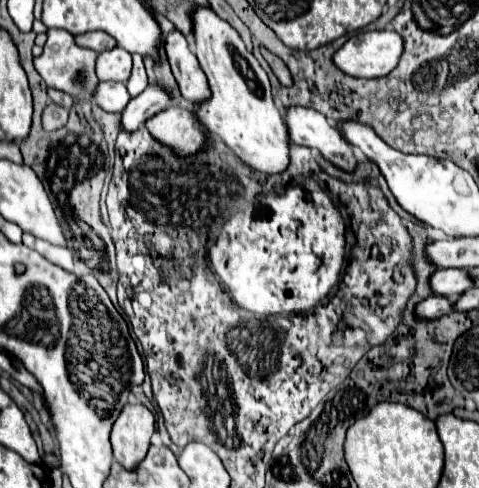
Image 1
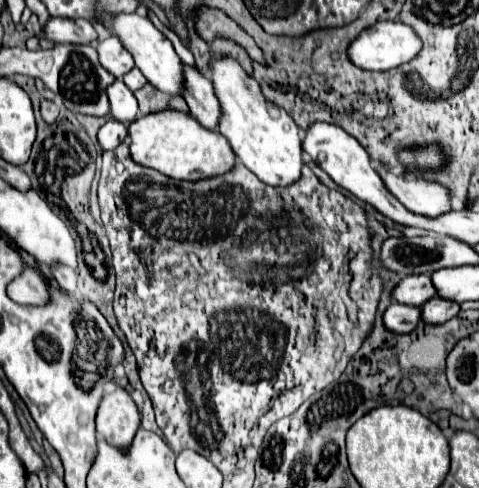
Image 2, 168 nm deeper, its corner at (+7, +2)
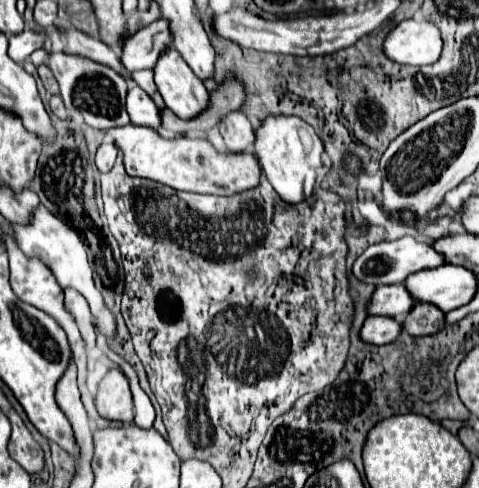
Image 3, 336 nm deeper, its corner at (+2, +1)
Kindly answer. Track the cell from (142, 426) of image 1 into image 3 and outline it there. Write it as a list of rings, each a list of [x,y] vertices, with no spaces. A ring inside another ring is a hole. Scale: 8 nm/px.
[[[113,369],[105,375],[105,379],[99,383],[97,391],[97,411],[103,419],[109,421],[121,421],[123,425],[133,425],[133,397],[127,383],[127,377]]]

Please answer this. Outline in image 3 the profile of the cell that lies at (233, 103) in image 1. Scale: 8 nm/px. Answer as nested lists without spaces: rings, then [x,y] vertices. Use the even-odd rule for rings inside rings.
[[[267,115],[259,127],[255,127],[253,153],[257,155],[259,167],[279,197],[289,203],[299,203],[311,195],[315,173],[321,167],[321,151],[323,143],[315,129],[295,115]]]

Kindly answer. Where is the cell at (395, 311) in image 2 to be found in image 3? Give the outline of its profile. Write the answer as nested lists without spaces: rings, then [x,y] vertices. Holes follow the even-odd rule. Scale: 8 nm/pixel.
[[[373,315],[367,317],[361,329],[361,339],[373,345],[387,345],[393,343],[401,335],[401,323],[397,319]]]

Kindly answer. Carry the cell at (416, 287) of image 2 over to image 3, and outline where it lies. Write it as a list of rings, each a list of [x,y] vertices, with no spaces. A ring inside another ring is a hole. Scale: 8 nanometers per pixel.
[[[385,285],[377,287],[373,293],[373,301],[369,305],[369,315],[389,315],[397,321],[403,321],[413,309],[413,295],[405,291],[405,285]]]

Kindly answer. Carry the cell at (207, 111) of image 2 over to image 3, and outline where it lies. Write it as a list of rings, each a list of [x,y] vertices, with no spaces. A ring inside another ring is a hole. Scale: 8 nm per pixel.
[[[241,111],[227,113],[219,121],[219,133],[221,133],[227,149],[233,153],[247,151],[253,145],[253,125]]]

